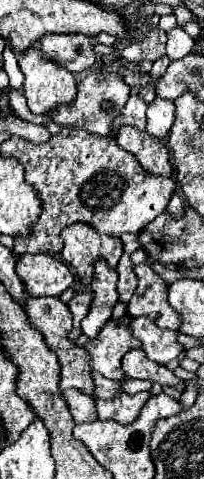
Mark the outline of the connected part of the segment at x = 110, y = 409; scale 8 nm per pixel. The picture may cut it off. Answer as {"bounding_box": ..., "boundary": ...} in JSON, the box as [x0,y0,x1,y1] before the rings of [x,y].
{"bounding_box":[96,391,150,425],"boundary":[[[142,391],[142,393],[136,393],[136,395],[120,393],[112,401],[96,399],[98,419],[116,419],[122,425],[134,423],[138,419],[138,415],[140,415],[140,409],[144,407],[144,403],[148,399],[150,399],[150,393],[148,391]]]}

